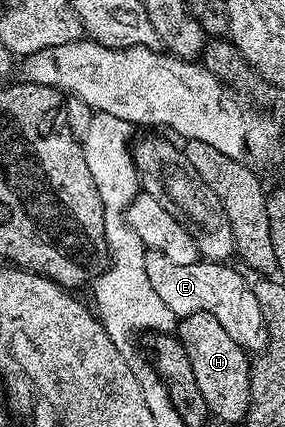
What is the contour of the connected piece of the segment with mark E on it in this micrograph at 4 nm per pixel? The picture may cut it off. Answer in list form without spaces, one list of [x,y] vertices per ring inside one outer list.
[[[147,250],[146,265],[148,280],[152,288],[159,293],[168,309],[178,317],[194,315],[206,311],[214,315],[227,329],[231,341],[235,341],[247,353],[261,353],[269,345],[269,331],[265,328],[265,318],[259,309],[259,301],[255,301],[250,280],[244,279],[233,267],[225,267],[224,262],[210,263],[198,261],[191,265],[175,265],[171,257],[162,251]]]

